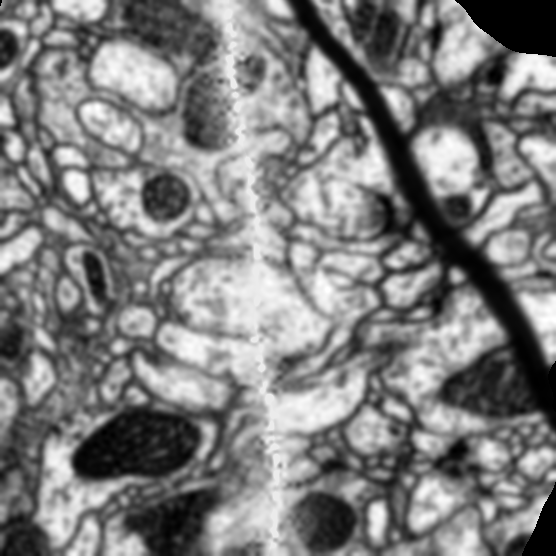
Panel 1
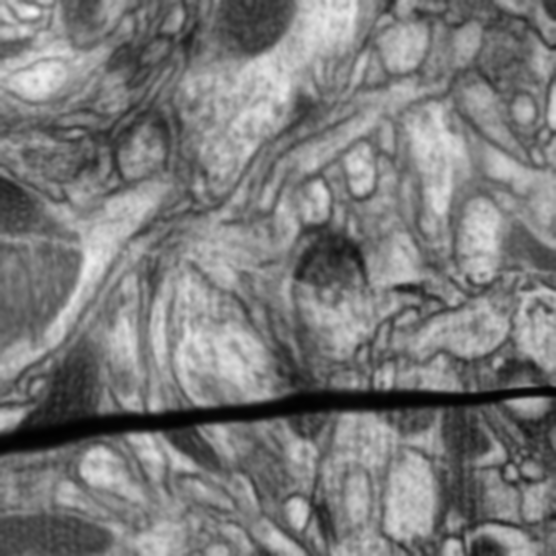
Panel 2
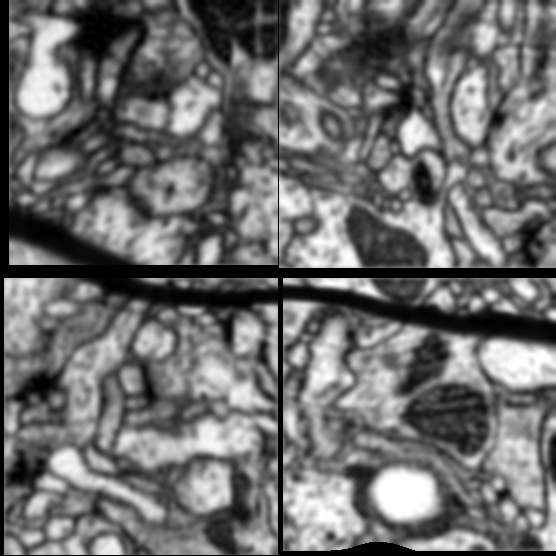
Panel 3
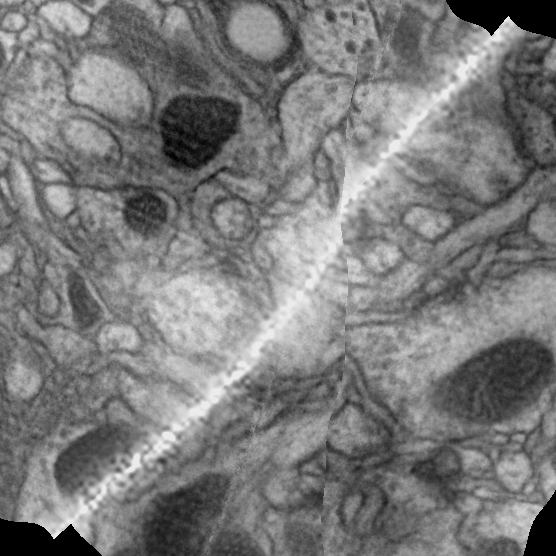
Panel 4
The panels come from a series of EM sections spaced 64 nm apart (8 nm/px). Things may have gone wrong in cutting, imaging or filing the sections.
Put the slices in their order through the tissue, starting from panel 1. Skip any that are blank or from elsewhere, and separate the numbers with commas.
1, 4, 2, 3

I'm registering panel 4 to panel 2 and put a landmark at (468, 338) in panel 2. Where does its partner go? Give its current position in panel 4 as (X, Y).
(297, 111)

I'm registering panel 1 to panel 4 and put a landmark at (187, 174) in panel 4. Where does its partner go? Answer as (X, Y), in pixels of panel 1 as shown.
(210, 153)

